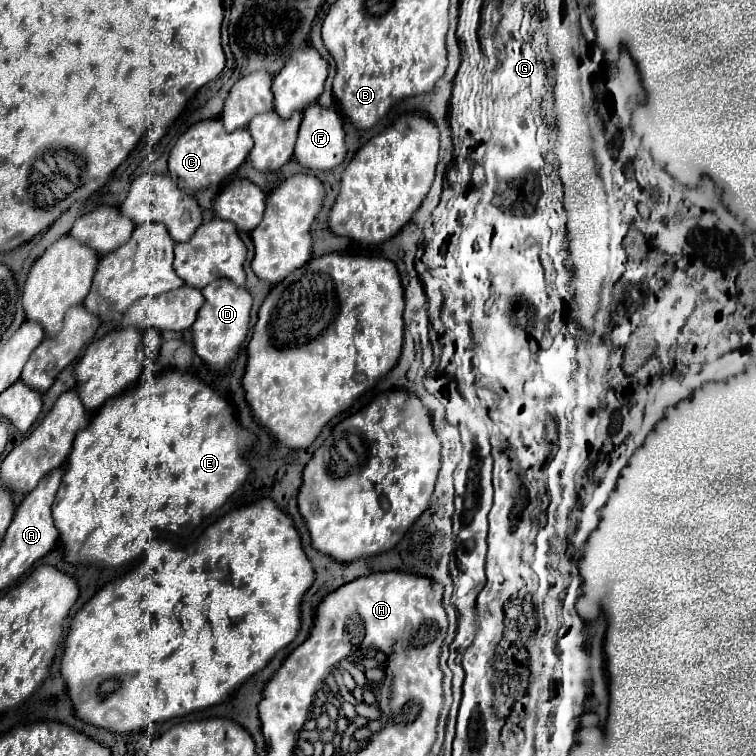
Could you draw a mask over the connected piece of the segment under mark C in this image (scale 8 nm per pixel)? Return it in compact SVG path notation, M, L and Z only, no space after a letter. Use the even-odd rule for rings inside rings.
M220 119L198 121L184 135L180 135L176 145L172 147L168 157L168 173L178 183L178 187L182 187L192 195L200 189L220 185L226 177L230 177L246 161L250 147L252 147L252 137L246 129L228 133L222 127Z

